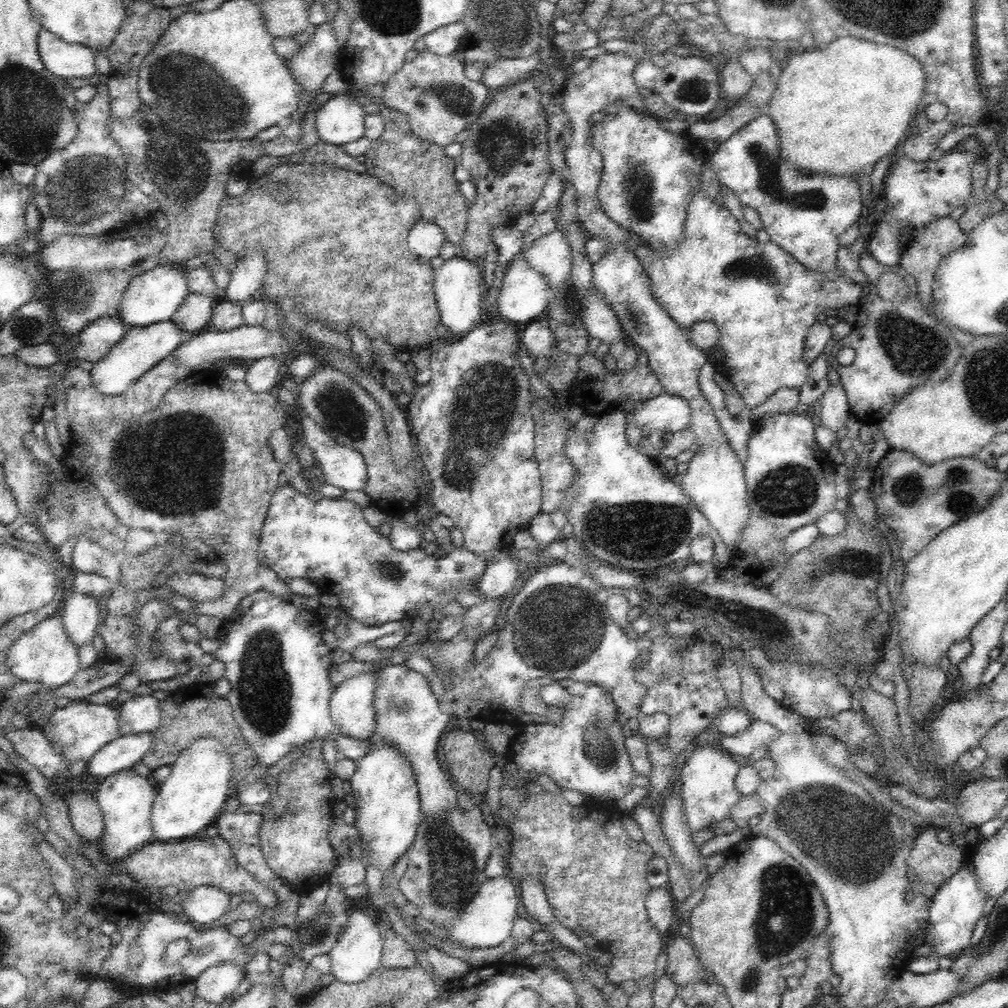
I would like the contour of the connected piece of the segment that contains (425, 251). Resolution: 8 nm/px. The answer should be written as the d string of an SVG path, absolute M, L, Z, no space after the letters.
M422 219L410 229L407 236L409 249L420 258L426 259L426 262L439 255L444 241L442 229L433 222Z

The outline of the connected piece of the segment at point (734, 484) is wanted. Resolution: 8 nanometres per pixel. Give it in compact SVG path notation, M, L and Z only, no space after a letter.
M725 439L700 446L689 460L681 483L685 496L692 500L698 511L708 520L722 543L733 550L736 550L737 541L751 516L744 470L745 465Z

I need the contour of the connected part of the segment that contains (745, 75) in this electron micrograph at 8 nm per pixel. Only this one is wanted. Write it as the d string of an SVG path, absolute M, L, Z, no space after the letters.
M737 54L727 61L724 70L720 73L722 93L730 101L740 100L747 96L748 90L754 83L754 77L744 69Z

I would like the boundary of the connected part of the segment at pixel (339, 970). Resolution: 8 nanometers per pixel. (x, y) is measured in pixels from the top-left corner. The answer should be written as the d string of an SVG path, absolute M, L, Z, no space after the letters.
M351 909L346 917L347 921L340 938L327 953L330 957L330 973L336 980L345 984L355 984L369 978L381 965L383 940L376 922L363 911Z

